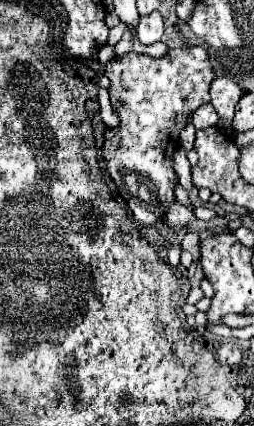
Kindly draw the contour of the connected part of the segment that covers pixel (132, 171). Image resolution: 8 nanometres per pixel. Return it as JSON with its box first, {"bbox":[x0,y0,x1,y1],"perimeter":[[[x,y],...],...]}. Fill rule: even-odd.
{"bbox":[102,49,214,225],"perimeter":[[[170,49],[168,53],[170,55],[156,59],[132,51],[112,59],[104,69],[104,75],[110,79],[110,101],[120,125],[104,131],[102,157],[118,193],[142,225],[162,221],[168,207],[176,201],[174,189],[178,175],[172,169],[172,155],[176,153],[188,115],[210,101],[208,87],[214,79],[206,49]]]}

